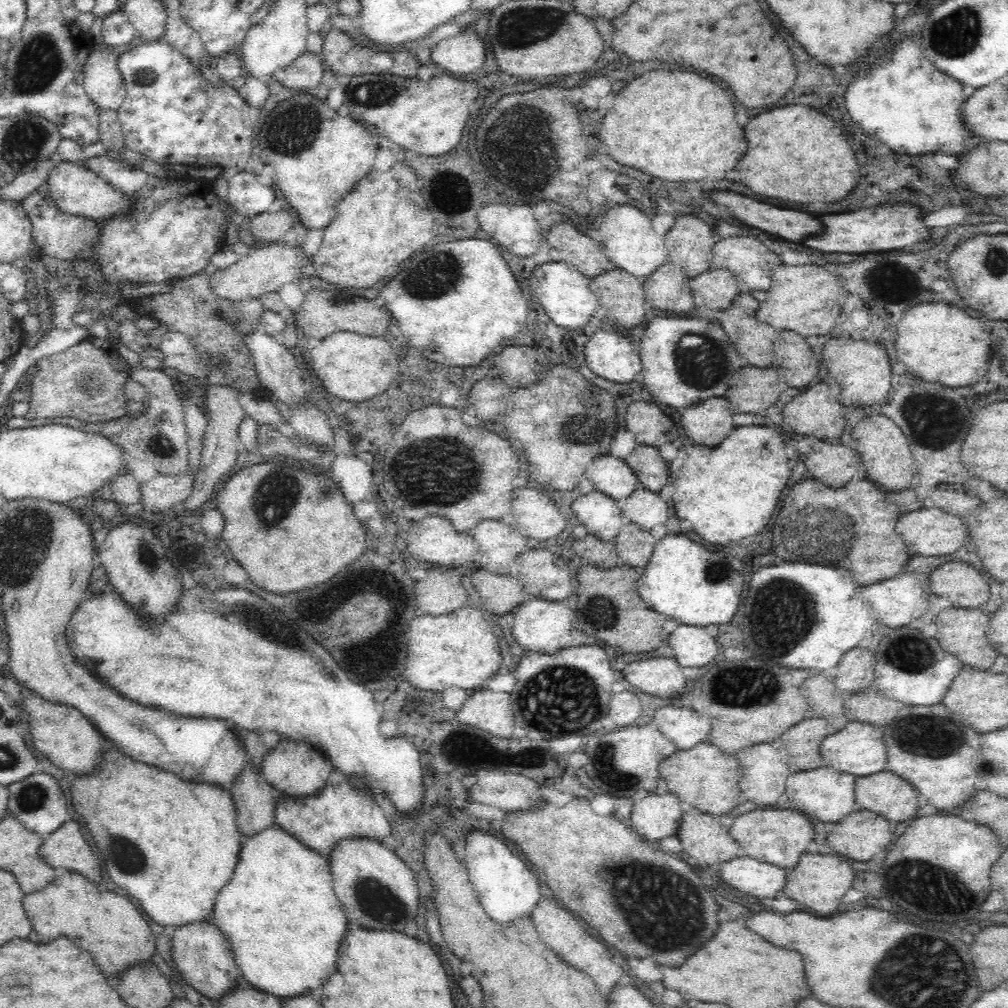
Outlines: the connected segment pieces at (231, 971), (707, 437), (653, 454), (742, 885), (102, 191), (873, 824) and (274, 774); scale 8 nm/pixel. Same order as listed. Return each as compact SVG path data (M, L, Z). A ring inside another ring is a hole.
M214 921L194 922L176 927L172 929L172 933L170 943L175 973L181 975L191 985L194 995L204 995L217 1001L236 988L241 972L236 967L230 942Z
M708 398L683 409L679 424L687 434L687 441L701 446L716 447L728 432L735 429L735 419L728 399Z
M640 444L625 462L638 478L640 488L659 493L669 482L670 464L660 456L658 447Z
M740 855L720 868L722 880L756 898L774 898L786 884L785 869Z
M58 160L46 183L52 202L67 215L78 215L102 221L106 218L126 214L132 208L132 197L130 195L124 194L121 189L117 189L110 182L88 170L82 161L62 162Z
M856 809L834 823L826 841L836 850L835 854L866 862L892 842L892 832L885 818L869 810Z
M280 737L278 744L264 756L260 769L264 782L271 784L276 794L283 793L294 798L304 798L324 788L332 768L330 759L319 751L318 746L303 740L296 742L293 738Z

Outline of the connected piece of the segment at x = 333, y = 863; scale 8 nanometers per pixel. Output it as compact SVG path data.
M344 838L334 846L327 860L335 893L350 923L364 929L404 932L408 922L414 920L420 906L419 884L414 879L415 873L394 851L384 847L382 841L375 838Z

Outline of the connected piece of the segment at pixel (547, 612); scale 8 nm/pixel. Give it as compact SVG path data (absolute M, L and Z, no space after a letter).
M528 597L518 606L518 612L510 614L513 620L512 632L516 642L528 652L554 654L560 648L572 646L572 618L570 608L564 602L552 602L544 598Z

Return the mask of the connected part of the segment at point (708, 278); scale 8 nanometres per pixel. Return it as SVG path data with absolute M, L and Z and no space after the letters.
M710 268L698 276L687 278L695 306L710 311L728 308L739 293L737 278L724 268Z

